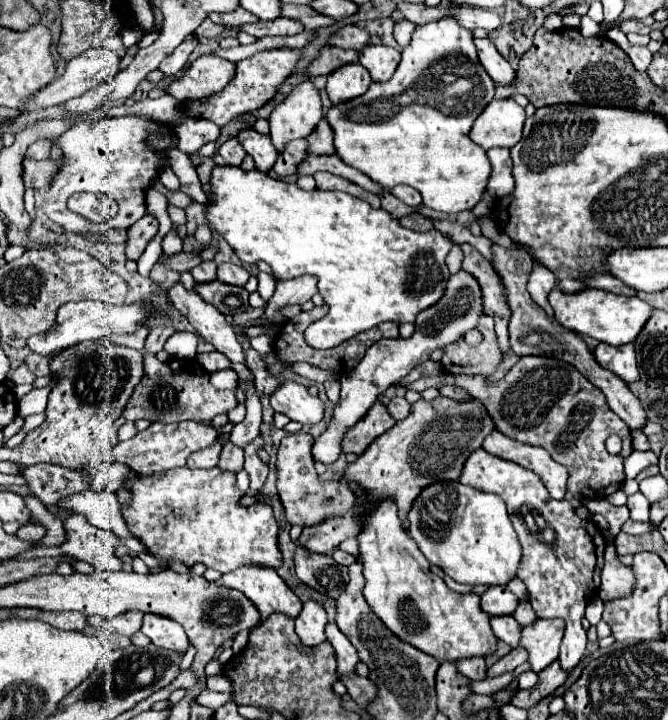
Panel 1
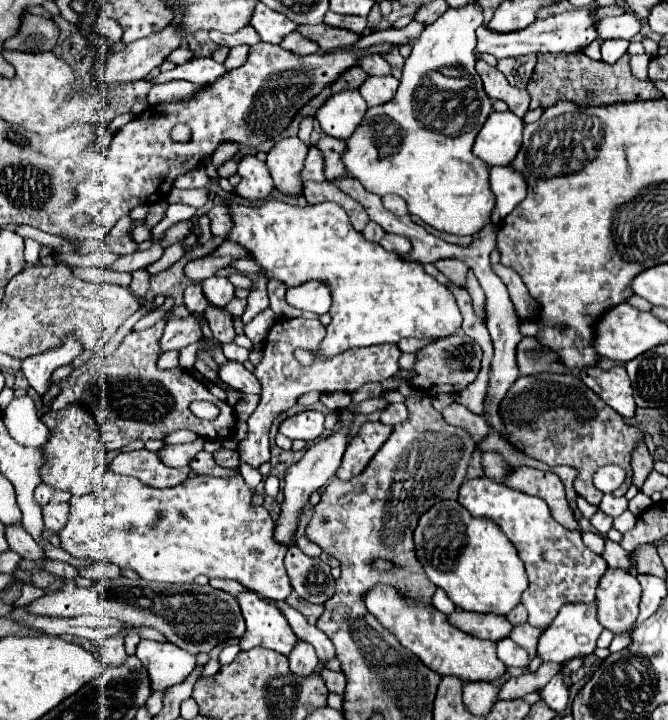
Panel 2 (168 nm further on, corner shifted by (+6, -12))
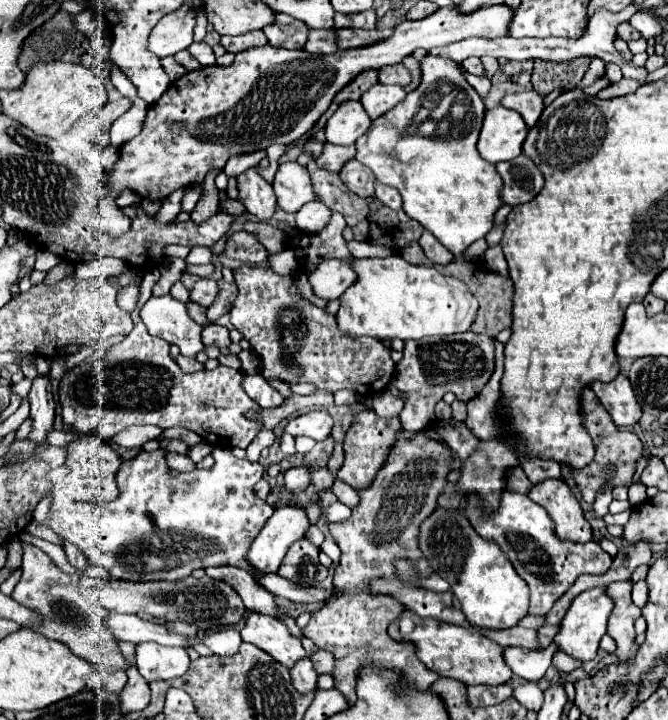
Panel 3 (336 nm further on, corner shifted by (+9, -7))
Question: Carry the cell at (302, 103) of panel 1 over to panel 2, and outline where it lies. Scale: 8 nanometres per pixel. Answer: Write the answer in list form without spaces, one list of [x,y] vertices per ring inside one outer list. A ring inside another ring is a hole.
[[[297,136],[281,138],[275,142],[275,146],[267,154],[267,166],[271,178],[275,180],[275,188],[291,196],[301,194],[299,172],[303,168],[303,160],[307,152],[309,152],[309,144],[305,144]]]

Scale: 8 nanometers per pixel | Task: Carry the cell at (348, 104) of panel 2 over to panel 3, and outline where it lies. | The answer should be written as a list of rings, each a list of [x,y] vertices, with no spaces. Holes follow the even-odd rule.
[[[346,101],[338,107],[338,111],[326,123],[326,141],[332,145],[352,145],[360,135],[364,135],[370,127],[368,113],[362,103]]]

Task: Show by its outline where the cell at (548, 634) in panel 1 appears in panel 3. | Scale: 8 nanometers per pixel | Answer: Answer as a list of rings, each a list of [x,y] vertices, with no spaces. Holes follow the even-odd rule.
[[[592,587],[582,591],[570,605],[564,621],[562,621],[562,629],[560,633],[554,637],[554,641],[558,643],[560,651],[568,653],[574,659],[580,661],[590,661],[596,657],[598,651],[598,643],[602,639],[602,635],[606,633],[606,623],[610,617],[610,611],[614,609],[612,597],[606,593],[606,587]]]

